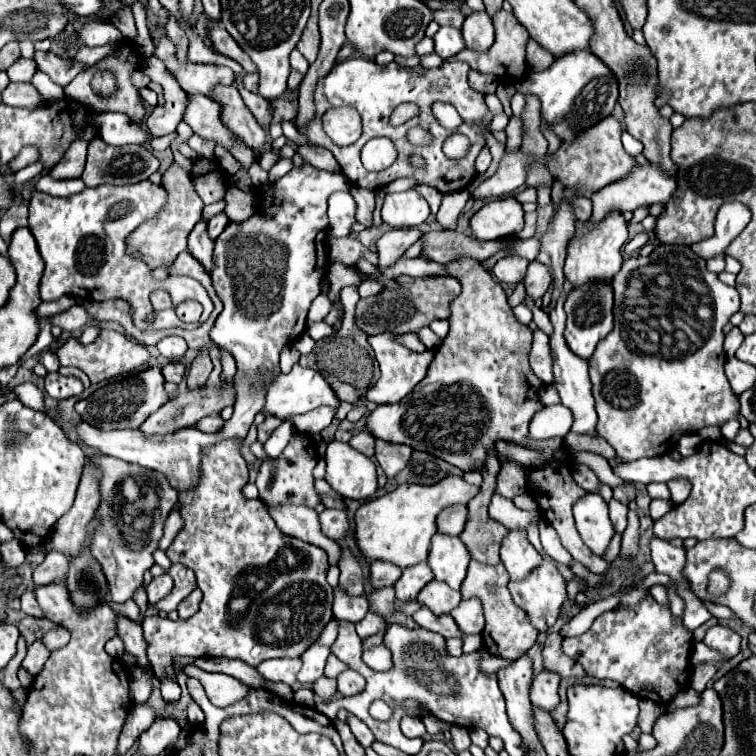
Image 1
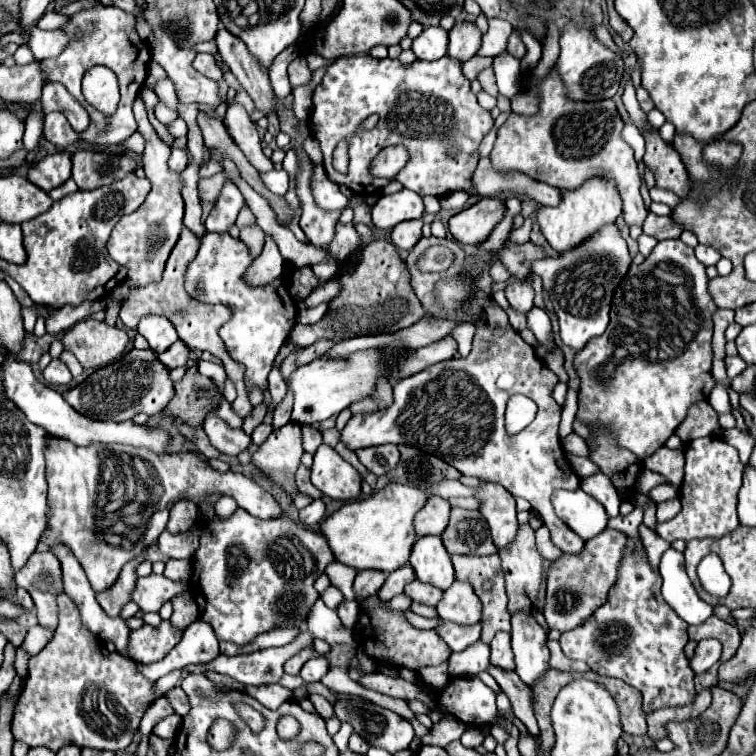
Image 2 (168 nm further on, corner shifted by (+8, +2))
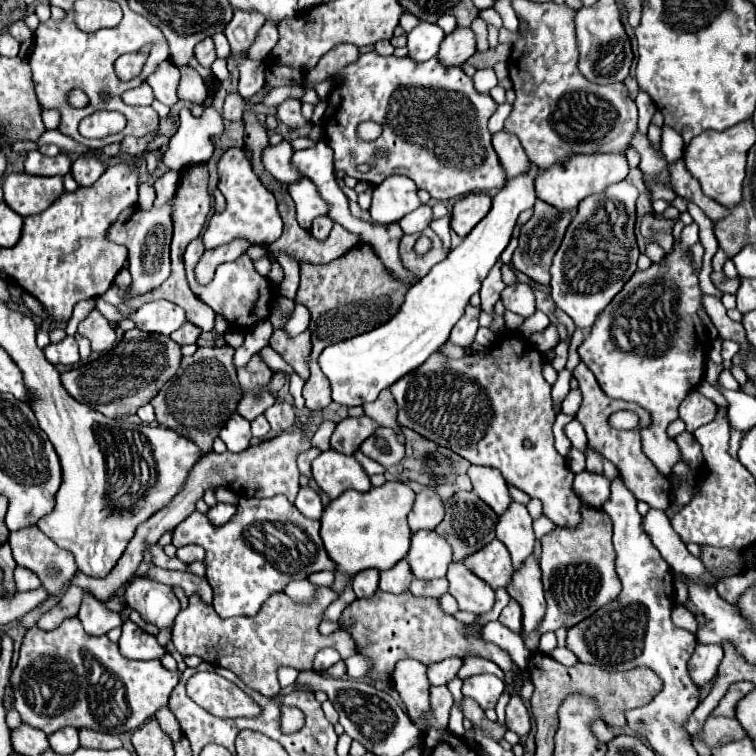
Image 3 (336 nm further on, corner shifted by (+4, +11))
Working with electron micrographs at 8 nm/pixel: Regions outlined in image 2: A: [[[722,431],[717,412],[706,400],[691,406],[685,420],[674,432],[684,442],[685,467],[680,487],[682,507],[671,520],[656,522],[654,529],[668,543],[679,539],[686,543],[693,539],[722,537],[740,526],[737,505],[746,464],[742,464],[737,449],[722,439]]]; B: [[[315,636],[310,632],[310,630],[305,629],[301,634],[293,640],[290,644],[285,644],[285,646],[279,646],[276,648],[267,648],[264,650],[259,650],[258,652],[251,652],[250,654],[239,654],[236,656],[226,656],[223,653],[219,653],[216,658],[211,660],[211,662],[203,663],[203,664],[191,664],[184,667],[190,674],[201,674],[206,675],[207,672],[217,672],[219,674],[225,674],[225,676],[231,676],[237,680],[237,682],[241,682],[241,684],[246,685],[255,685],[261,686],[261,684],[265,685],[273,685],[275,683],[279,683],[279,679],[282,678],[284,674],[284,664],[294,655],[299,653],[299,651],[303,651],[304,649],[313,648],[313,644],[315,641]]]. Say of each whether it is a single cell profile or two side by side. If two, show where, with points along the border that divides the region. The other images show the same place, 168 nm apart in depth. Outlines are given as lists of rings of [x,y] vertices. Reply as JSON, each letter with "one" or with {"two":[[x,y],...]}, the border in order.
{"A":{"two":[[720,436],[696,437],[684,446]]},"B":"one"}

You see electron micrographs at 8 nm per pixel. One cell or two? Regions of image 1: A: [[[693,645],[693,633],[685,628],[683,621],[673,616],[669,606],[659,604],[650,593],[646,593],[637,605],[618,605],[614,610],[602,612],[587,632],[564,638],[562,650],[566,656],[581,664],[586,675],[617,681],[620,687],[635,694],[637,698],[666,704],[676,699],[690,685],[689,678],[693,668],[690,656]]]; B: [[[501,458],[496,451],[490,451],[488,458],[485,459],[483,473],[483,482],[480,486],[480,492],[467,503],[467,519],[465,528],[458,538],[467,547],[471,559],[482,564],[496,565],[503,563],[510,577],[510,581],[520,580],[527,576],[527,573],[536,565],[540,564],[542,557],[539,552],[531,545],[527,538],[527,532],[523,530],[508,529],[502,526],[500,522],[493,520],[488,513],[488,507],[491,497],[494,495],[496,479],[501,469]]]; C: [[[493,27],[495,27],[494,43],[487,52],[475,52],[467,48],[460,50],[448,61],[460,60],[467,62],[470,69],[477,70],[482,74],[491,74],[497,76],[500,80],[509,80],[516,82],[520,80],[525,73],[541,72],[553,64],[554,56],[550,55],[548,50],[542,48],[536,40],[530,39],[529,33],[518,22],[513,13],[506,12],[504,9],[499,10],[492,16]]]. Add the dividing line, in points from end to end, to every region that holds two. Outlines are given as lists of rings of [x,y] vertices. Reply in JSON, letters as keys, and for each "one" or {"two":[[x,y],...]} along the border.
{"A":"one","B":{"two":[[508,529],[500,541],[499,559],[501,562]]},"C":{"two":[[530,39],[525,44],[525,62],[528,70]]}}

